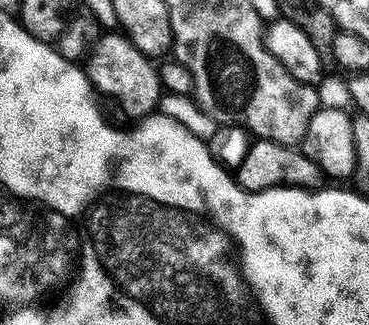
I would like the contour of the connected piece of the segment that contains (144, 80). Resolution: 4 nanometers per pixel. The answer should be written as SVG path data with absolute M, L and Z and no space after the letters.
M109 33L98 36L88 54L87 72L89 82L98 94L106 93L121 104L121 109L133 119L144 119L158 108L163 96L158 66L134 47L128 37Z

